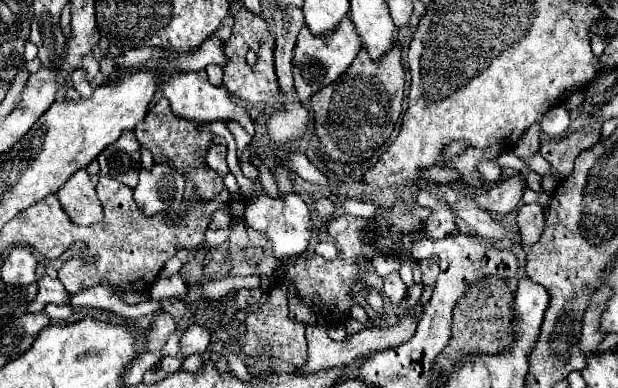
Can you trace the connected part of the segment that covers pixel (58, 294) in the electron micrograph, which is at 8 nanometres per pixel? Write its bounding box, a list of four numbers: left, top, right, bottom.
[27,277,71,313]

